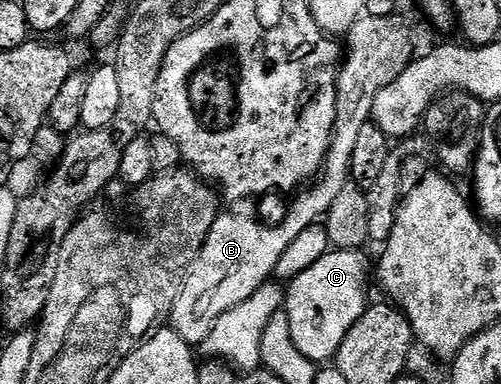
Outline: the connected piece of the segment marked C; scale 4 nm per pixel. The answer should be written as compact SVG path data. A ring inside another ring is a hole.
M329 250L327 253L288 282L283 310L287 313L291 339L305 357L318 365L330 362L342 347L343 338L369 306L371 263L366 252Z

